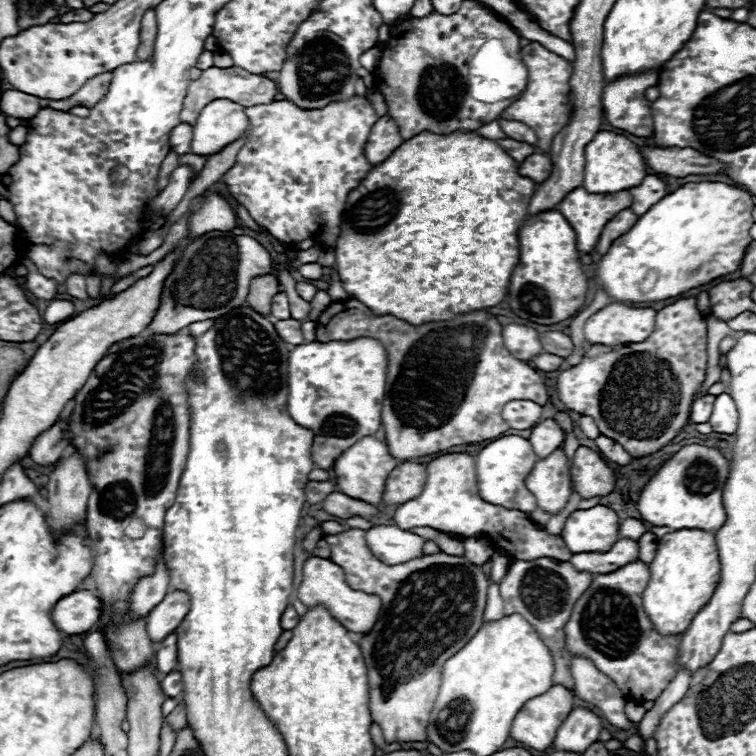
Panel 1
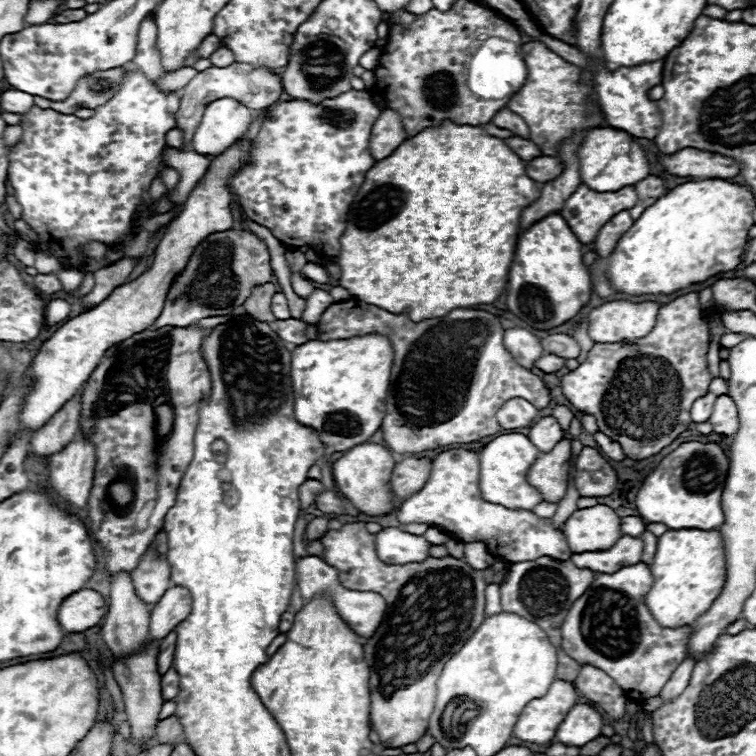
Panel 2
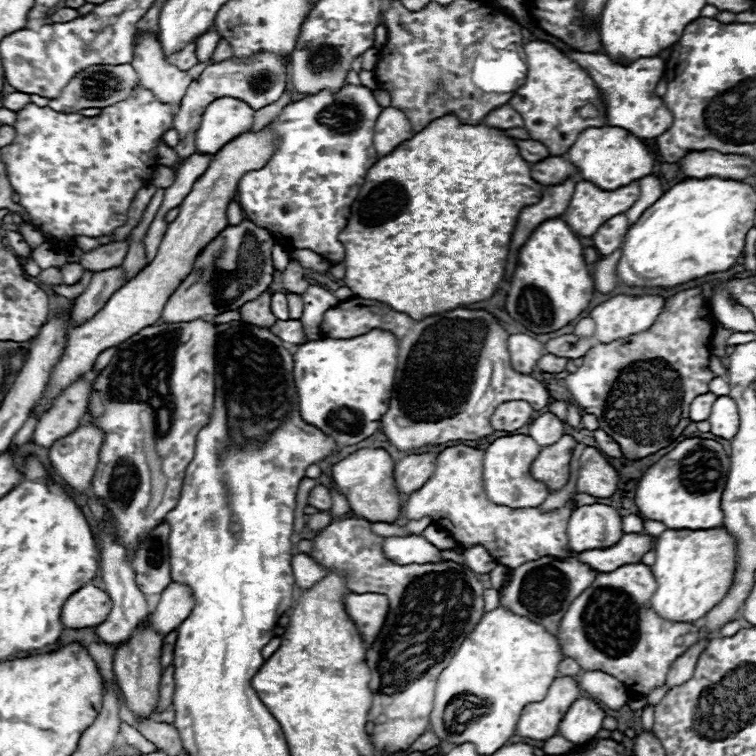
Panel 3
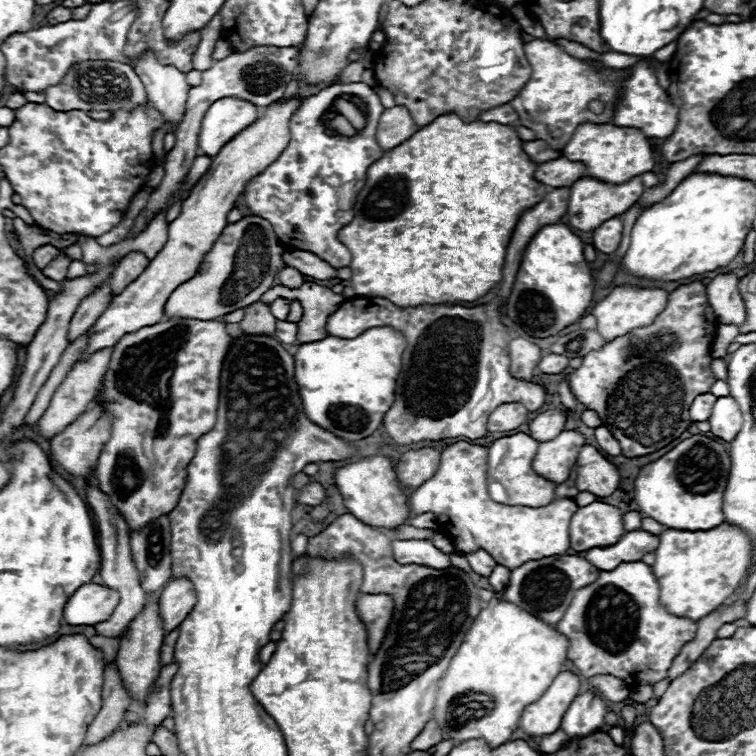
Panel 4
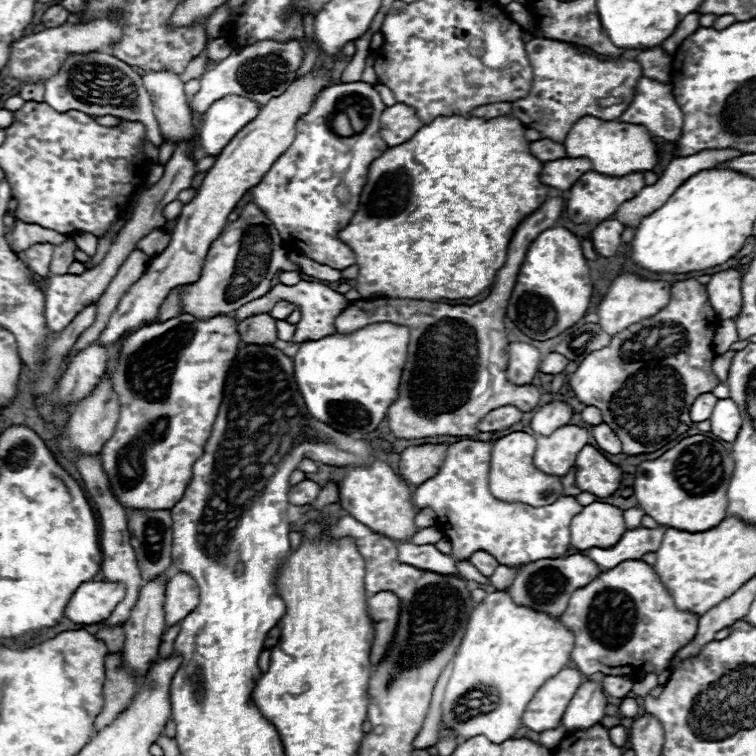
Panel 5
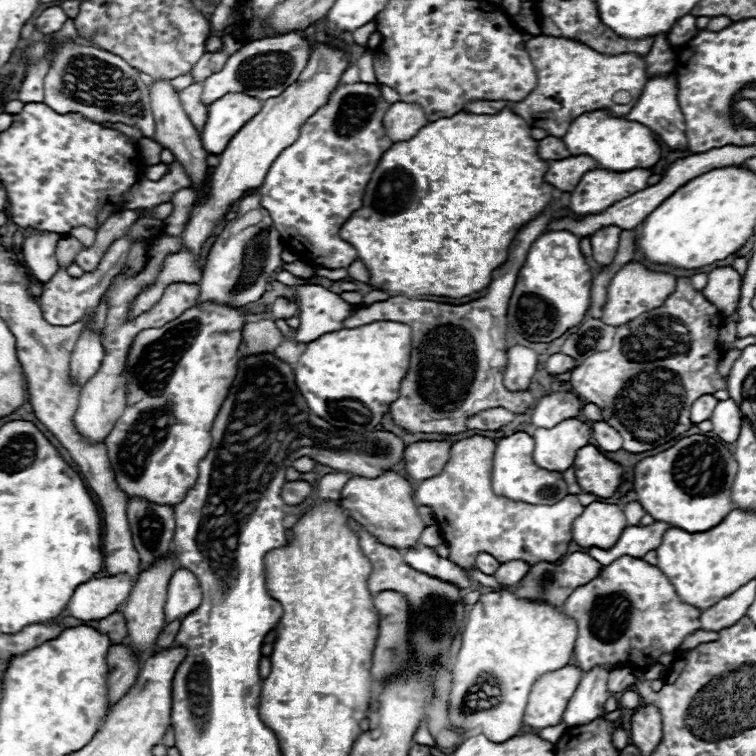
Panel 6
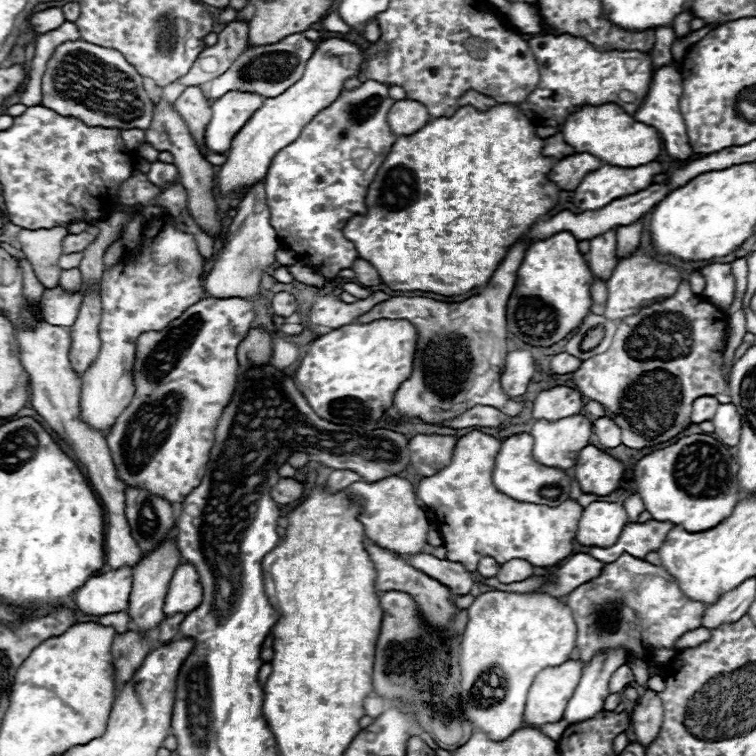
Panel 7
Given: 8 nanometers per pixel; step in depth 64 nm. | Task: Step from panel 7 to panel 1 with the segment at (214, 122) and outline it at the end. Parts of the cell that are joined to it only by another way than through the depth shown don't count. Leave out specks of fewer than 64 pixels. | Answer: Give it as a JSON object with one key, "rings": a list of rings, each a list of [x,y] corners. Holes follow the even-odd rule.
{"rings":[[[214,100],[200,112],[194,136],[192,152],[200,156],[218,154],[224,146],[238,140],[250,126],[244,106],[232,100]]]}

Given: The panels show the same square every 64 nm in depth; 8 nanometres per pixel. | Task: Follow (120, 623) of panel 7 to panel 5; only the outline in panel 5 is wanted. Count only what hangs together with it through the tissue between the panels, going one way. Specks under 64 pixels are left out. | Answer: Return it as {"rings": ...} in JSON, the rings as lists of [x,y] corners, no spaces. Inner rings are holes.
{"rings":[[[100,626],[96,630],[96,638],[102,638],[110,652],[120,652],[124,646],[124,628],[122,626],[112,626],[112,628]]]}

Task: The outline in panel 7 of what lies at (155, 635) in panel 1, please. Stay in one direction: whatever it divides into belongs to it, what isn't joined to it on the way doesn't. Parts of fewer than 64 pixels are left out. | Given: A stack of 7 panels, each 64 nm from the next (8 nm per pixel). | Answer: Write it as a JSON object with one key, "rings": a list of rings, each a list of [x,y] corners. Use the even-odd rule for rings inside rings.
{"rings":[[[180,564],[174,570],[174,576],[170,580],[166,598],[164,598],[164,614],[172,616],[178,612],[192,612],[202,602],[202,584],[196,568],[192,564]]]}

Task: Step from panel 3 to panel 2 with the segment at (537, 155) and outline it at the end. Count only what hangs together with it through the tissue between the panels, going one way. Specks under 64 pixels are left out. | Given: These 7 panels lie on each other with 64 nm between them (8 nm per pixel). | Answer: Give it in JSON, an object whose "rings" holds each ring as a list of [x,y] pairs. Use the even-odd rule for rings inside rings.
{"rings":[[[514,136],[514,138],[506,138],[504,142],[506,142],[524,162],[526,162],[526,160],[534,160],[534,156],[542,156],[542,150],[540,150],[532,140],[524,140],[524,138]]]}

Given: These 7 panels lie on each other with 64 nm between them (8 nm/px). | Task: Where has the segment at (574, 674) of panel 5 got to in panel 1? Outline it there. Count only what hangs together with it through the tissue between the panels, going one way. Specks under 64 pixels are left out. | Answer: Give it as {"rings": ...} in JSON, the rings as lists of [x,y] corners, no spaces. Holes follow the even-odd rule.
{"rings":[[[554,684],[546,694],[528,700],[512,722],[510,736],[534,750],[552,746],[558,726],[574,708],[574,692]]]}

